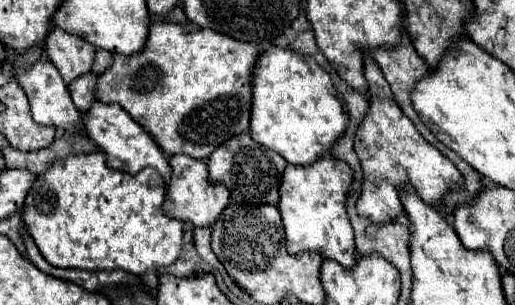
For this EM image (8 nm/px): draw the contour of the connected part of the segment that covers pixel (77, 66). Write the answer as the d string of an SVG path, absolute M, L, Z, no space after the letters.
M55 26L47 36L45 52L61 72L65 84L71 84L85 72L91 72L97 50L93 44Z

